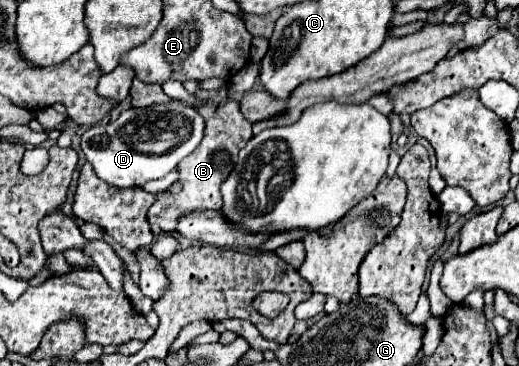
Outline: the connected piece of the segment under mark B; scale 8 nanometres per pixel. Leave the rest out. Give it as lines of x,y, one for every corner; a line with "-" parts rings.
211,96
205,106
199,108
201,116
205,118
205,136
197,150
193,150
187,158
179,162
179,180
183,184
183,190
179,194
163,192
161,198
149,208
149,222
157,224
165,232
173,232
179,224
181,216
199,212
199,210
219,210
223,206
221,198
221,184
229,178
231,170
237,162
239,142
249,140
251,134
251,122
245,120
245,116
239,110
239,102
227,96

